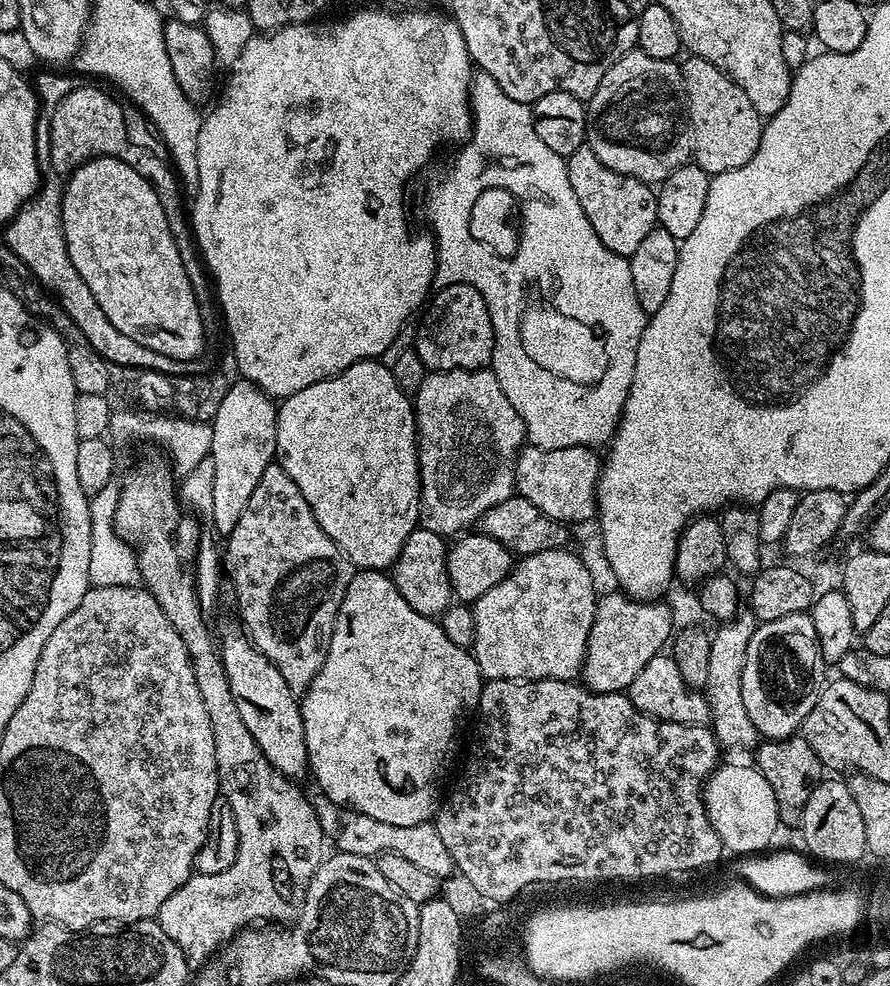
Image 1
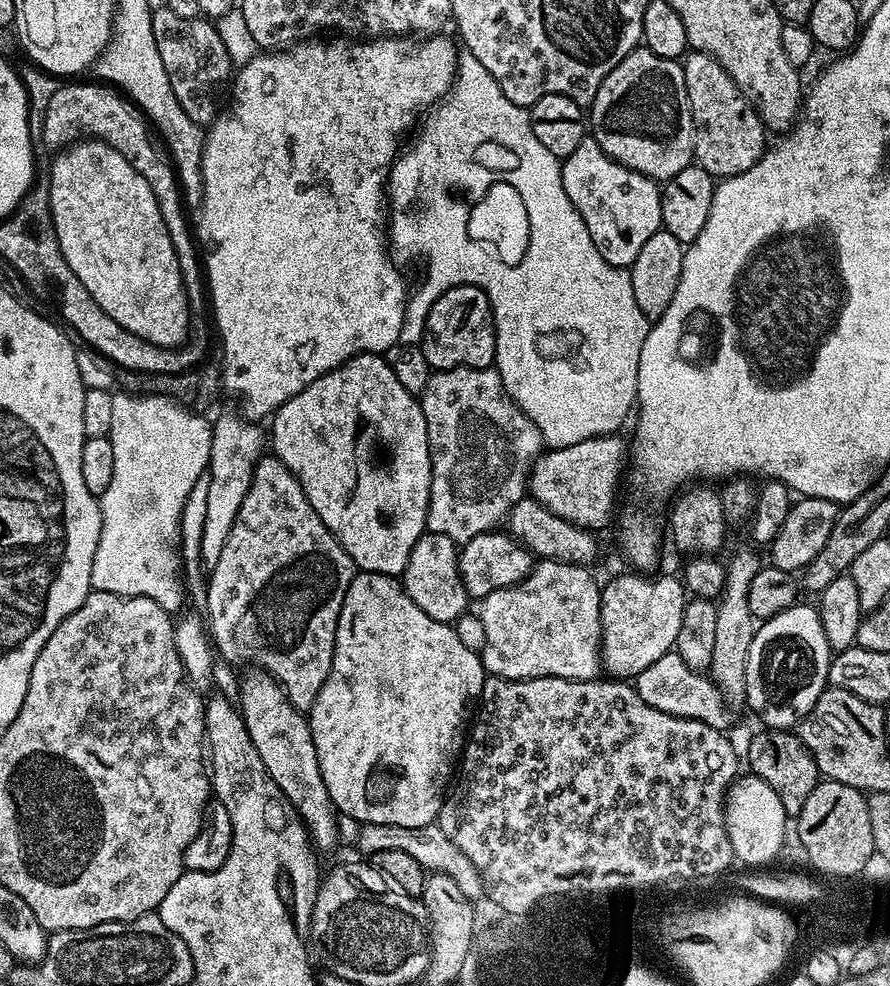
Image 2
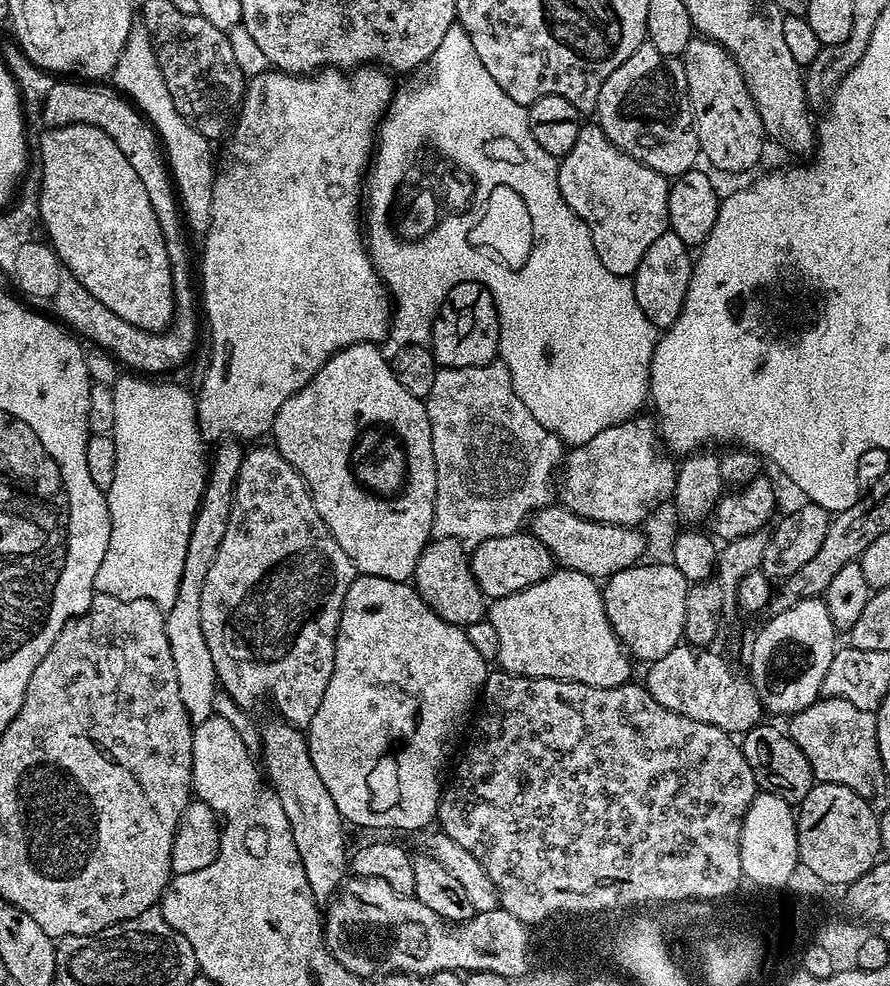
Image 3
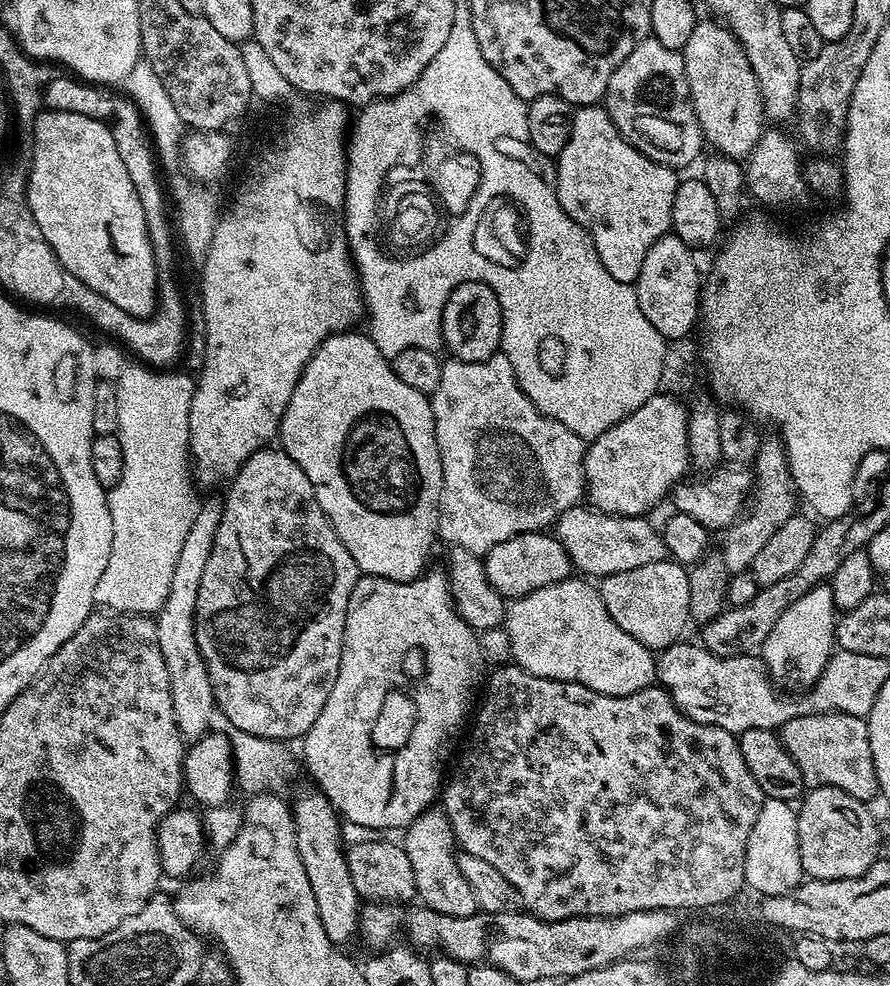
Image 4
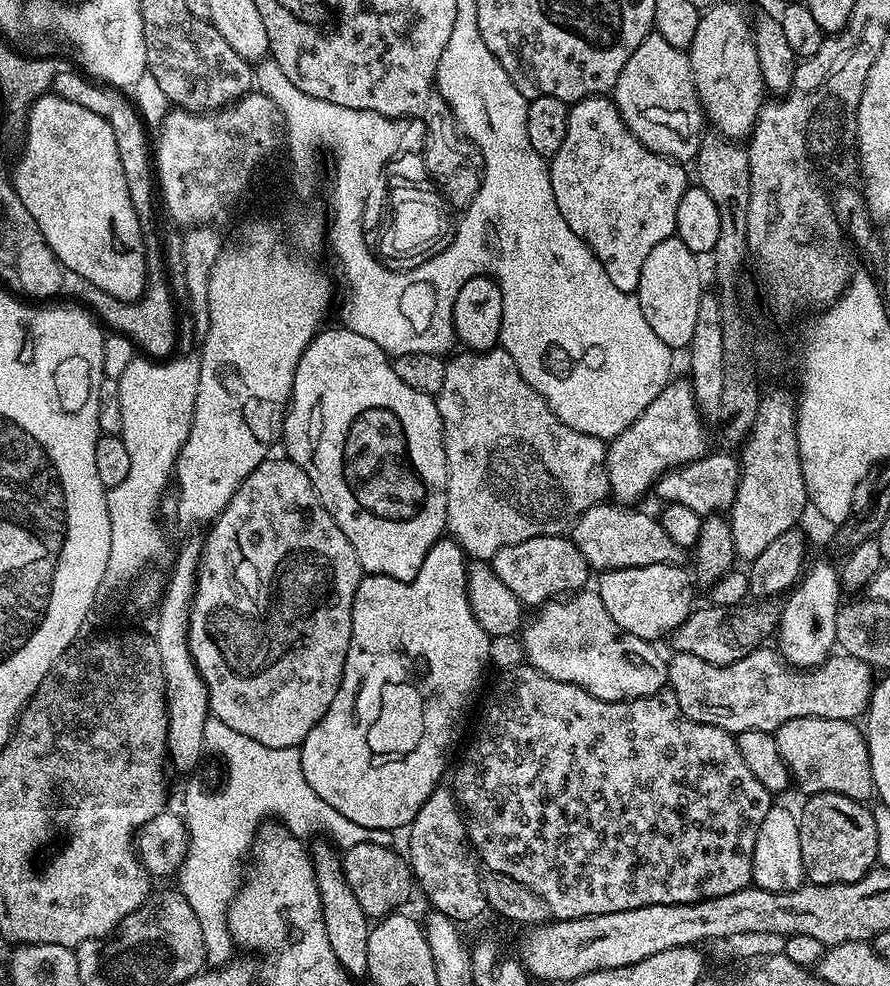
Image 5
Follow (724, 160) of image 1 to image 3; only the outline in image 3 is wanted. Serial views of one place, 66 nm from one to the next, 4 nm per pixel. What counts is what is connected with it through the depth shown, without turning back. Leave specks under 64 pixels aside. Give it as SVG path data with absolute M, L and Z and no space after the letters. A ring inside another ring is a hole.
M703 38L692 39L682 59L699 155L720 172L744 172L754 167L764 152L766 135L742 70L718 42Z

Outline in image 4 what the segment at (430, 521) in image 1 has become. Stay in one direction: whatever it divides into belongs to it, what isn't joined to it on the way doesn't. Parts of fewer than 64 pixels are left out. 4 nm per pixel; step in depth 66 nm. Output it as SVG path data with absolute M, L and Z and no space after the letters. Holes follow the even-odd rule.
M503 354L490 357L482 362L462 362L455 358L445 359L442 363L442 378L438 381L438 390L434 390L430 397L432 413L434 414L434 434L438 442L438 450L442 458L442 498L440 499L440 531L438 533L445 545L470 550L475 556L483 557L498 542L506 542L506 538L514 538L518 534L527 532L543 532L553 527L554 521L560 513L577 507L585 499L584 486L584 453L586 441L578 434L566 430L562 422L544 416L526 398L526 394L518 386L514 366Z

